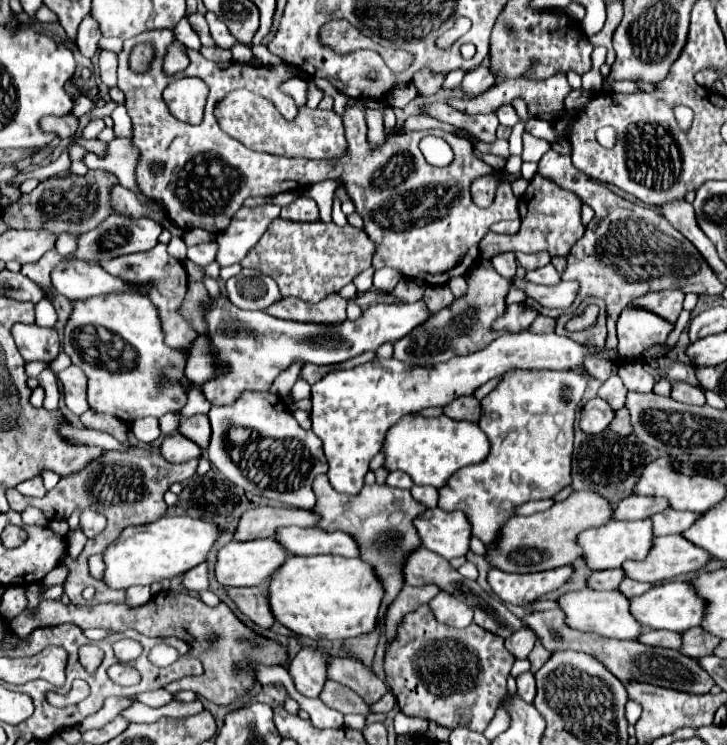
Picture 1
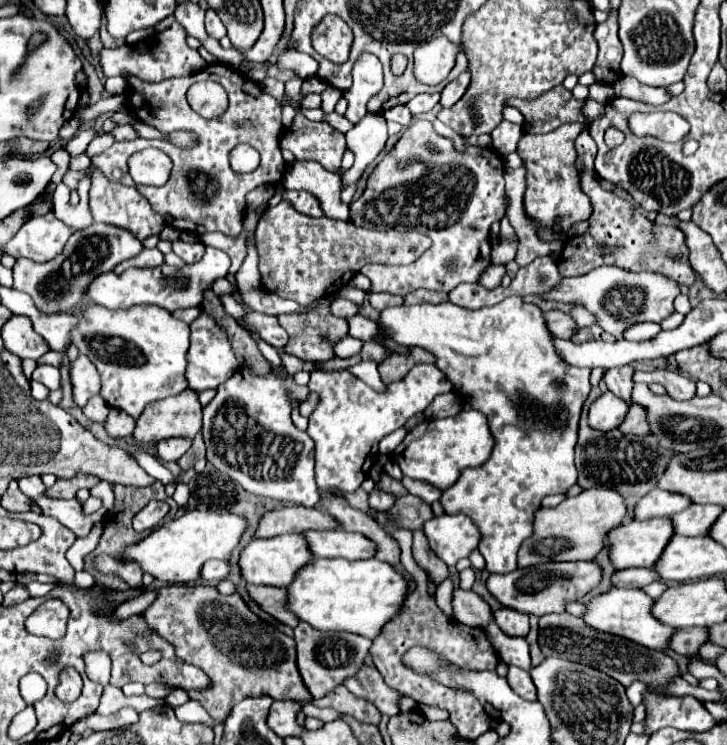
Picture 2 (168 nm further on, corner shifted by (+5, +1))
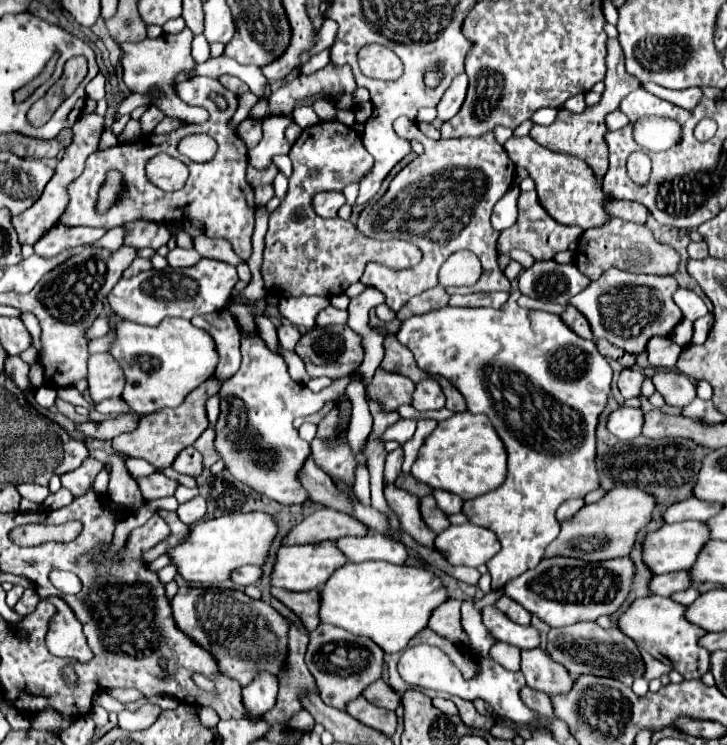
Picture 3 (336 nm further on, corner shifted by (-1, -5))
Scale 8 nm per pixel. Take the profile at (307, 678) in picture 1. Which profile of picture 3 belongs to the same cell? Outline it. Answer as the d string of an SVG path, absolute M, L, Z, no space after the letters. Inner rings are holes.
M320 624L316 630L310 632L310 644L306 652L306 666L316 680L320 698L334 708L344 708L350 700L362 694L364 686L372 684L382 676L382 656L378 644L364 636L354 636L342 628Z

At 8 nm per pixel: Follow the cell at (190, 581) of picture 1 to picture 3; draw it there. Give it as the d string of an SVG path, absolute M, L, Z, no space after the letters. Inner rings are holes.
M242 566L232 572L232 582L236 586L250 586L260 578L260 566Z

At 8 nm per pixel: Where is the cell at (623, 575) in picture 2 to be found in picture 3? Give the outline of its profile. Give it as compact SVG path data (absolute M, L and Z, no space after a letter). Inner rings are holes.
M682 570L682 572L670 572L670 574L656 574L652 576L648 588L652 594L658 594L658 596L670 596L678 590L686 590L690 586L690 578L688 578L688 572Z

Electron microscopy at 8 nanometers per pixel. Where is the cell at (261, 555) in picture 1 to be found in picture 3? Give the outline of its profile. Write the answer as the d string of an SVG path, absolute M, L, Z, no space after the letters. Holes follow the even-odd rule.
M320 542L320 544L304 544L304 546L280 546L276 554L276 564L272 568L270 584L276 588L292 590L292 592L306 592L320 588L336 568L346 564L344 554L334 546L334 542Z

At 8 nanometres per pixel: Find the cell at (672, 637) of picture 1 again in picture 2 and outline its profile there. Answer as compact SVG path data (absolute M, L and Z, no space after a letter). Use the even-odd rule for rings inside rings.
M684 628L674 634L674 640L670 640L670 648L682 656L694 656L706 642L708 642L708 628Z

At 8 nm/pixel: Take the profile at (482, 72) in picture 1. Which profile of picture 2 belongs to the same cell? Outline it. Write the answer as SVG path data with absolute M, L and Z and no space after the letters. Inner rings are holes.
M462 72L456 80L452 80L440 94L440 106L442 108L450 108L454 106L460 98L462 98L462 92L466 92L470 84L470 74L468 72Z

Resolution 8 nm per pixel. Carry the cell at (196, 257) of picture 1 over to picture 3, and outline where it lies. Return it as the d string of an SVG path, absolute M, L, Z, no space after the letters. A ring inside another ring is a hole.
M174 248L168 252L166 258L168 258L170 266L196 266L196 262L202 260L202 256L194 248L190 248L190 250Z

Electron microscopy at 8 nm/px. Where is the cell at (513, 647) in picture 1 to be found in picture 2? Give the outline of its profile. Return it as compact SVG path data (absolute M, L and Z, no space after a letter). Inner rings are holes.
M498 608L494 612L496 624L502 628L502 632L510 634L510 636L526 636L528 634L528 614L522 614L518 610L512 608Z

